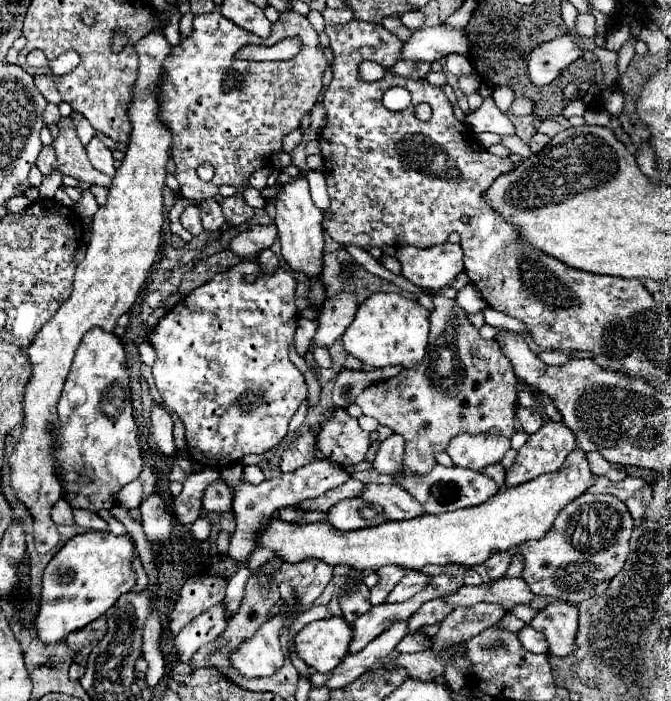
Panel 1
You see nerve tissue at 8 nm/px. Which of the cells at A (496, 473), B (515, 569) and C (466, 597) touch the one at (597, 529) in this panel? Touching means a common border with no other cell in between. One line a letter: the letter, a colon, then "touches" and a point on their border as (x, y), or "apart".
A: apart
B: touches (523, 561)
C: touches (527, 585)

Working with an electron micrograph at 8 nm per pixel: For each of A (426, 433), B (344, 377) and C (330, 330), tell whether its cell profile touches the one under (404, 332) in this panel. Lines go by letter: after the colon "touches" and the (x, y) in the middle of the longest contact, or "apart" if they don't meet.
A: touches (426, 345)
B: touches (390, 365)
C: touches (353, 319)

